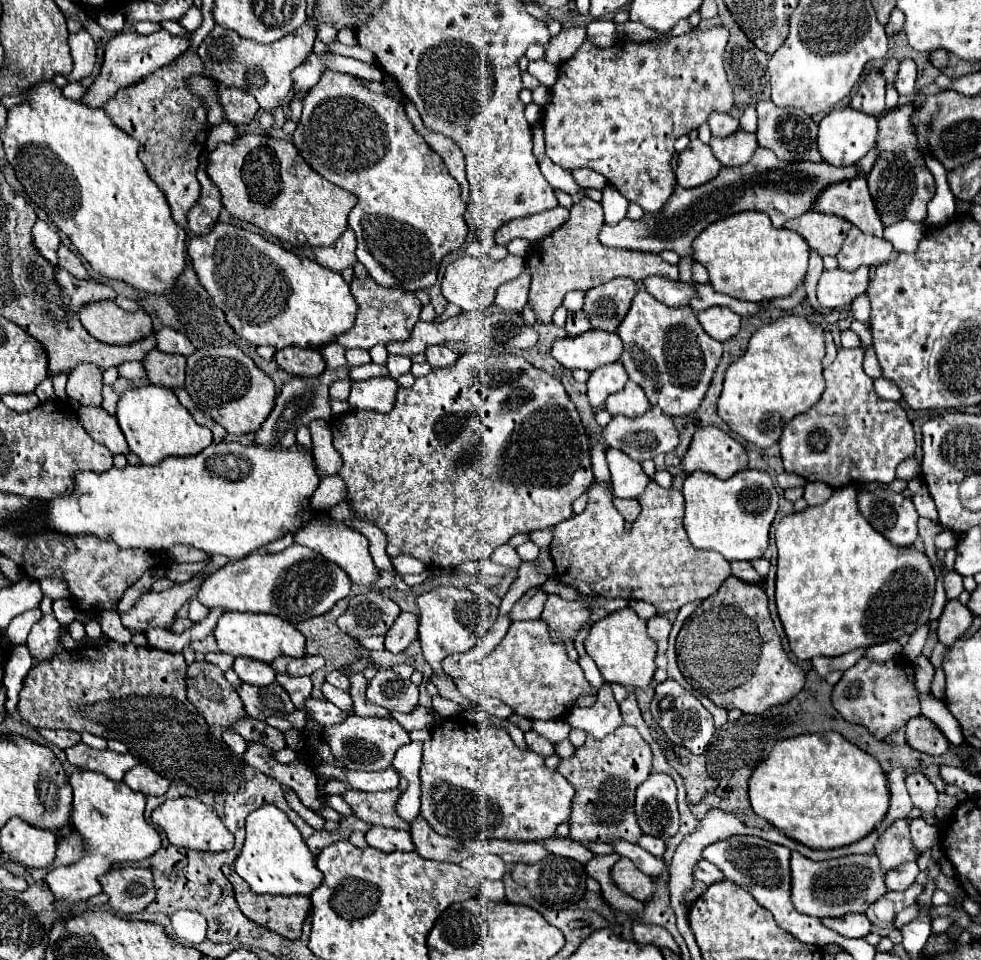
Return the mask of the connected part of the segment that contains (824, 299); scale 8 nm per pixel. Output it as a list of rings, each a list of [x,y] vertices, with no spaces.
[[[859,267],[849,273],[843,269],[823,271],[817,283],[817,301],[821,307],[843,309],[855,297],[863,295],[869,285],[869,267]]]

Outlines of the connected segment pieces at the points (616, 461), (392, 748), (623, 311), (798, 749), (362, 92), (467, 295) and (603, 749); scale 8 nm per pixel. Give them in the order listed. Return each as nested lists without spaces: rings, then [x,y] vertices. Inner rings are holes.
[[[607,449],[607,463],[613,481],[613,493],[617,497],[637,499],[643,493],[645,485],[649,483],[649,477],[645,475],[641,463],[633,461],[623,451],[617,449]]]
[[[351,715],[343,723],[325,727],[323,739],[329,743],[333,757],[341,761],[343,767],[359,769],[359,771],[381,771],[381,769],[389,769],[397,749],[409,743],[409,733],[395,719]]]
[[[613,279],[605,285],[593,287],[585,293],[583,311],[589,315],[591,327],[615,333],[627,315],[637,283],[631,279]]]
[[[807,733],[787,741],[779,741],[771,755],[759,763],[749,779],[749,799],[753,811],[775,825],[783,835],[811,847],[811,849],[837,849],[851,845],[869,835],[885,817],[889,807],[887,775],[873,755],[861,751],[847,741],[841,733]]]
[[[325,71],[321,81],[305,97],[293,143],[319,175],[357,197],[359,203],[349,213],[349,227],[357,235],[355,255],[367,267],[369,275],[383,287],[401,287],[413,293],[433,287],[441,259],[465,243],[467,225],[463,213],[467,205],[461,199],[459,183],[447,173],[443,159],[413,129],[405,109],[387,95],[371,93],[351,75]]]
[[[483,255],[479,259],[473,259],[473,257],[459,257],[459,259],[455,259],[447,267],[443,283],[441,283],[441,291],[443,291],[445,299],[447,299],[447,309],[445,309],[443,315],[439,315],[439,321],[447,321],[447,319],[459,315],[461,309],[463,311],[487,311],[489,305],[495,301],[497,287],[501,283],[511,281],[511,279],[521,275],[523,261],[525,261],[523,257],[515,257],[515,255],[507,255],[503,261],[491,261],[487,255]],[[451,303],[455,303],[455,305],[451,305]]]
[[[621,725],[603,739],[587,737],[585,745],[579,747],[571,759],[561,759],[557,771],[575,789],[571,817],[569,817],[569,839],[581,841],[581,843],[587,843],[587,841],[613,843],[619,839],[625,839],[631,843],[639,841],[643,831],[639,829],[637,817],[635,817],[635,791],[651,775],[651,749],[649,749],[647,741],[637,733],[635,727]]]

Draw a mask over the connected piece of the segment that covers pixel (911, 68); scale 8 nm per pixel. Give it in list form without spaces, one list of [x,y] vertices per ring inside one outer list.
[[[913,59],[901,61],[895,89],[897,89],[899,93],[903,93],[903,95],[915,93],[915,81],[917,81],[917,65],[915,65],[915,61],[913,61]]]

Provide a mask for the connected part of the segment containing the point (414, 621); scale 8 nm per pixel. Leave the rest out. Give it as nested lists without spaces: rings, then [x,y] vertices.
[[[401,613],[395,621],[395,625],[385,635],[385,649],[391,653],[399,653],[405,647],[411,645],[411,641],[417,639],[419,631],[419,617],[415,613]]]

